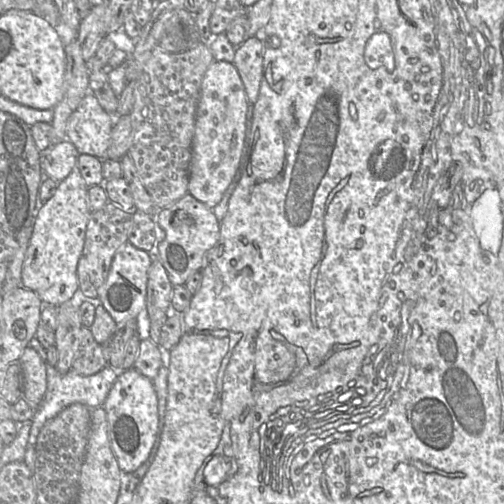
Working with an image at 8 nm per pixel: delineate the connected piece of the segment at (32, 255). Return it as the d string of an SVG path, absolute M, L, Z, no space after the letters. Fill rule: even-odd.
M75 166L38 211L22 266L21 286L35 292L45 305L59 307L72 299L79 287L77 266L91 214L88 189L79 168Z

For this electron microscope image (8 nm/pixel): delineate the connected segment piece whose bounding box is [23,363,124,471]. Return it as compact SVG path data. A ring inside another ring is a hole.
M48 363L46 364L47 372L47 389L41 404L38 406L35 416L32 419L31 430L28 444L26 447L24 463L33 471L35 462L35 447L38 435L41 429L54 417L56 417L64 408L74 403L81 403L91 409L103 407L107 395L115 383L118 375L124 371L116 371L110 366L104 367L98 373L91 376L83 376L70 370L61 374L57 369Z

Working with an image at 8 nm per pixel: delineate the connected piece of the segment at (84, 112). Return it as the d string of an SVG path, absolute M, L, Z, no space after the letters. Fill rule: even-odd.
M87 93L67 121L67 140L64 141L71 142L79 154L107 160L114 118L101 107L93 94Z

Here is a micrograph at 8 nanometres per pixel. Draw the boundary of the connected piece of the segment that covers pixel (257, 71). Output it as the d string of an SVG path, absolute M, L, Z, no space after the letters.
M261 35L246 38L235 50L234 65L243 82L247 100L253 106L259 96L264 60Z

